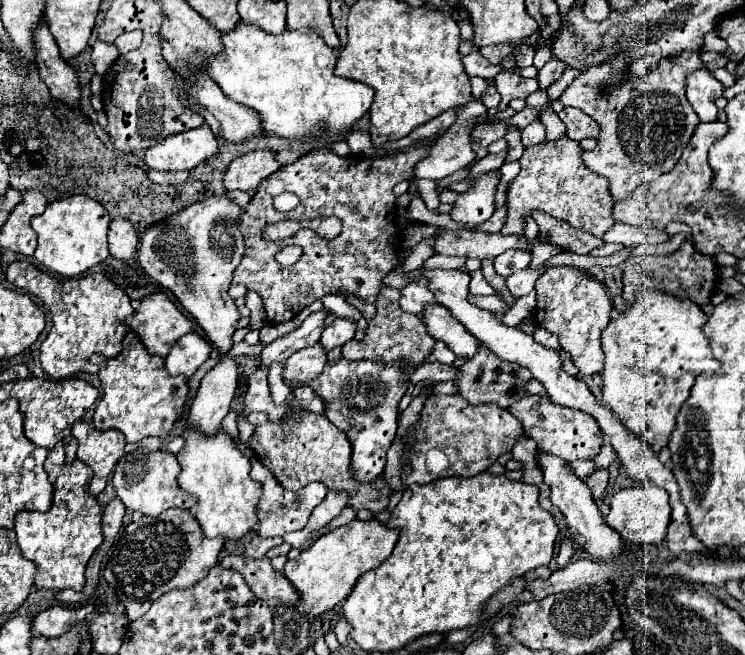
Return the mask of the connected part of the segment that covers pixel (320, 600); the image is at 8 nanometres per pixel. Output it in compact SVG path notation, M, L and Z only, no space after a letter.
M358 518L318 538L316 544L312 544L308 550L302 550L300 560L288 560L284 564L284 576L300 594L300 602L294 604L294 610L308 622L332 610L334 604L348 598L356 580L364 572L376 568L380 562L384 562L384 558L392 554L396 538L398 530L392 530L378 520L362 522Z

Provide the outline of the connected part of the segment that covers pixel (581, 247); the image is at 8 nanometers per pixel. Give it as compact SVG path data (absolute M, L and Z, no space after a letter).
M532 212L532 218L536 220L536 224L542 232L550 232L550 242L558 244L560 248L564 248L568 252L588 254L592 250L592 246L602 246L604 244L592 234L580 232L580 230L560 222L560 220L552 220L552 216L548 216L548 214Z

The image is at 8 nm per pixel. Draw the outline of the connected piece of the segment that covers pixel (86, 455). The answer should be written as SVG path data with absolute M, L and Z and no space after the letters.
M78 420L72 426L72 434L78 440L78 460L88 464L94 472L90 482L90 494L98 496L108 482L108 476L116 462L124 456L124 434L116 430L96 430L90 422Z

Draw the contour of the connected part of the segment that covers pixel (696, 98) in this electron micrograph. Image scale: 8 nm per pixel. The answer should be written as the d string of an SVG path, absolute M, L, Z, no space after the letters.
M700 68L696 72L690 72L686 76L688 82L688 102L694 106L694 112L700 120L716 120L718 108L716 100L722 96L724 86L714 78L714 74L708 68Z

